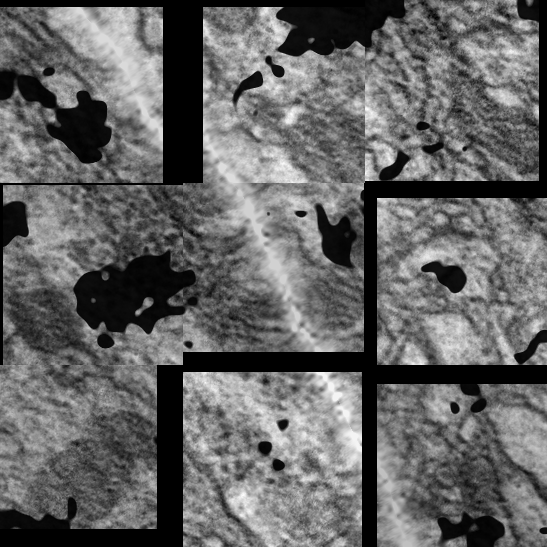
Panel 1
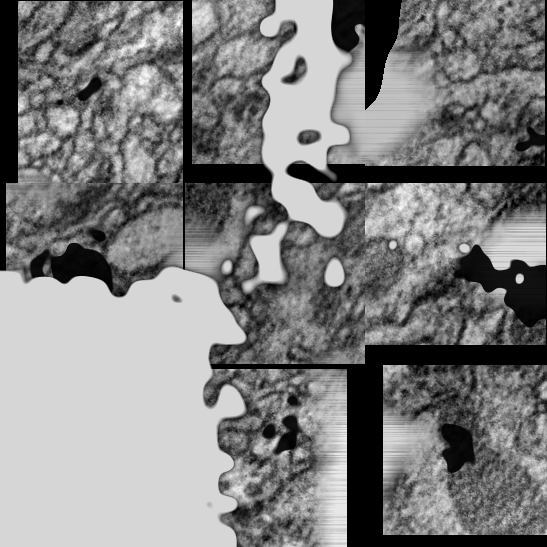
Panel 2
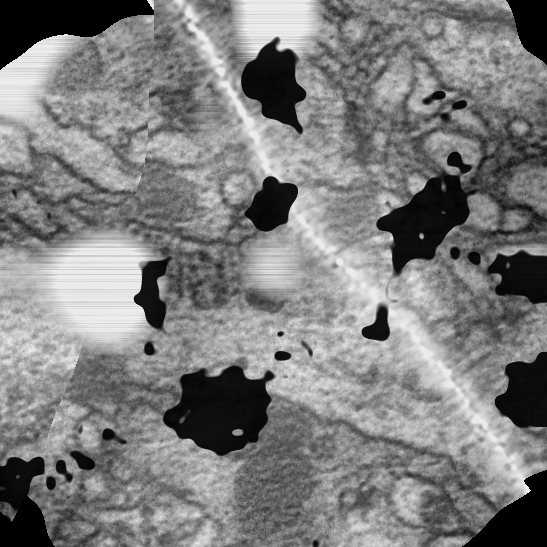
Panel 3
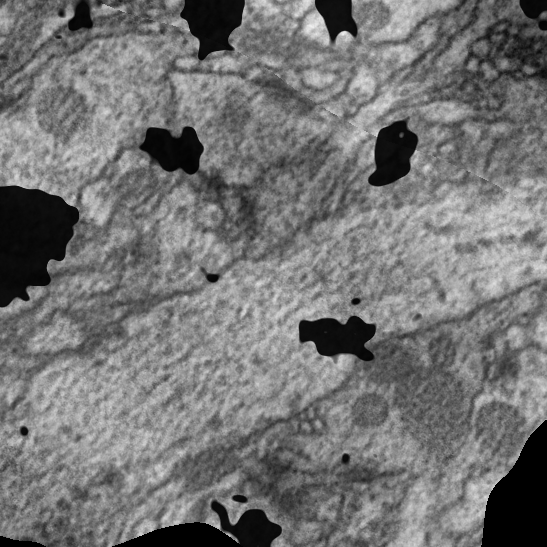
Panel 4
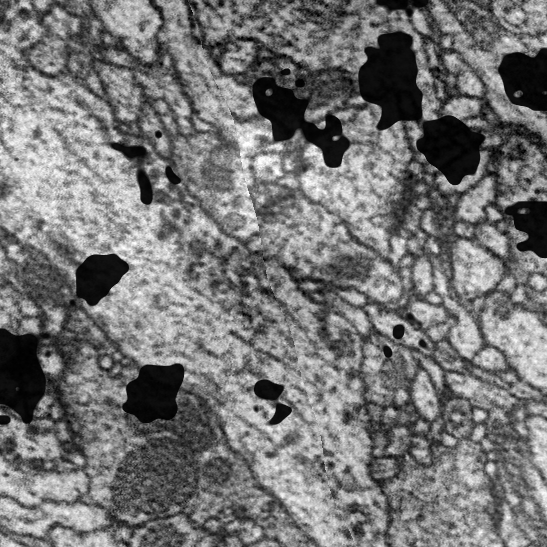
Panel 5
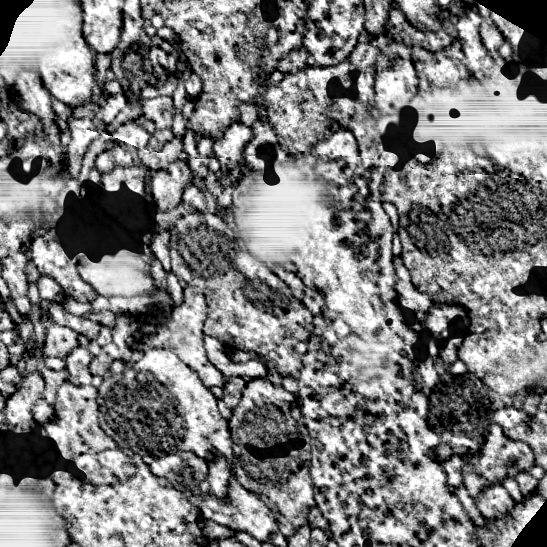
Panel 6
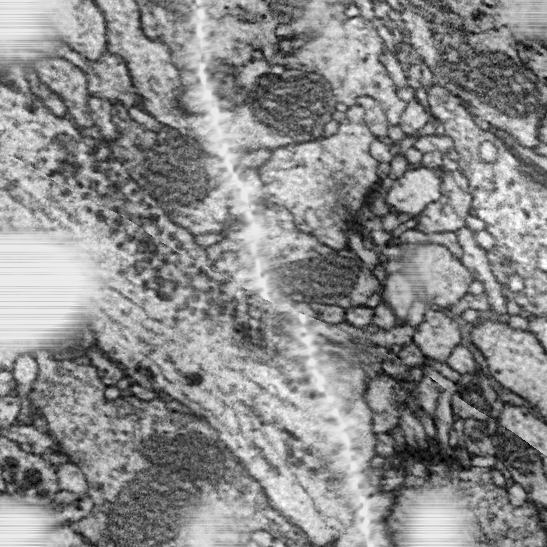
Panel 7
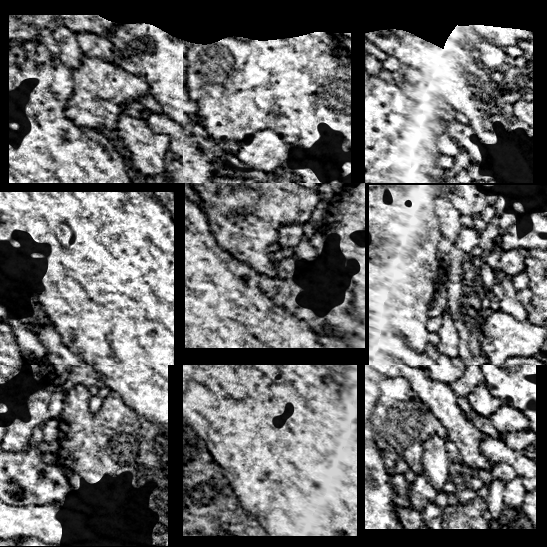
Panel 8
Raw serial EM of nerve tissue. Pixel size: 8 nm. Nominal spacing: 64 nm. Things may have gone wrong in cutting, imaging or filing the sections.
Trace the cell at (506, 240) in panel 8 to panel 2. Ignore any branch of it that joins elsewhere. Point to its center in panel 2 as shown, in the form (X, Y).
(139, 175)

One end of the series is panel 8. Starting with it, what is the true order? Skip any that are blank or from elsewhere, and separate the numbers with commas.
8, 4, 5, 3, 7, 1, 6, 2

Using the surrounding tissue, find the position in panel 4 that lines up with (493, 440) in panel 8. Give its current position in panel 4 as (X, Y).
(448, 50)

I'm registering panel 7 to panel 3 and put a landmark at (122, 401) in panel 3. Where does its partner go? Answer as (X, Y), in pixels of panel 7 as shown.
(73, 354)

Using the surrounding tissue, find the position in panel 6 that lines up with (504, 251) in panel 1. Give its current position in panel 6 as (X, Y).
(29, 246)

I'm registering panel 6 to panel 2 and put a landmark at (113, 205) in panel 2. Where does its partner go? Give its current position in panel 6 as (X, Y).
(21, 79)

